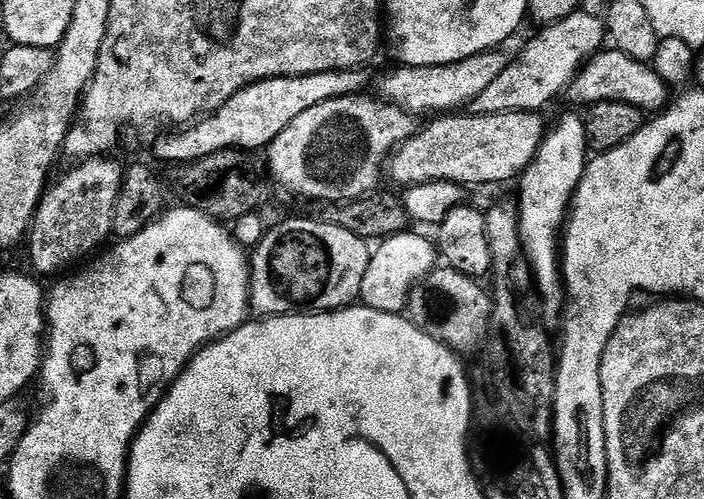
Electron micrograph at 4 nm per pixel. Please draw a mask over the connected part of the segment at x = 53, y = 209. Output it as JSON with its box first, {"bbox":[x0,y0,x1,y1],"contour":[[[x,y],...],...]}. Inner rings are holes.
{"bbox":[26,158,125,277],"contour":[[[112,158],[81,160],[73,163],[71,167],[69,172],[55,177],[54,183],[40,199],[36,218],[26,240],[28,256],[41,277],[55,277],[87,261],[112,232],[112,211],[116,208],[116,199],[120,197],[120,185],[124,182],[125,169],[119,168]]]}

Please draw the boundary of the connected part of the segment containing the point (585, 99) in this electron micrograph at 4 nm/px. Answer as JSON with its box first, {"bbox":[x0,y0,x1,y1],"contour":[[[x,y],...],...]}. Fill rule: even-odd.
{"bbox":[566,50,670,114],"contour":[[[601,50],[580,69],[580,73],[572,80],[572,85],[567,88],[566,96],[574,103],[584,104],[584,106],[598,103],[626,103],[640,108],[645,114],[659,114],[669,103],[670,93],[668,92],[670,92],[669,85],[656,73],[652,64],[643,64],[615,50]]]}

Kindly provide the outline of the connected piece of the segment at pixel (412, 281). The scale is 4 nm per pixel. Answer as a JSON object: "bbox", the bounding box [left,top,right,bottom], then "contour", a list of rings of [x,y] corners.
{"bbox":[358,232,437,315],"contour":[[[400,232],[396,236],[391,236],[389,240],[381,240],[375,245],[368,258],[366,278],[362,278],[362,290],[358,297],[363,307],[378,310],[382,314],[401,315],[407,309],[412,289],[423,284],[437,267],[437,245],[429,237],[428,241],[424,236],[415,236],[414,232]]]}

